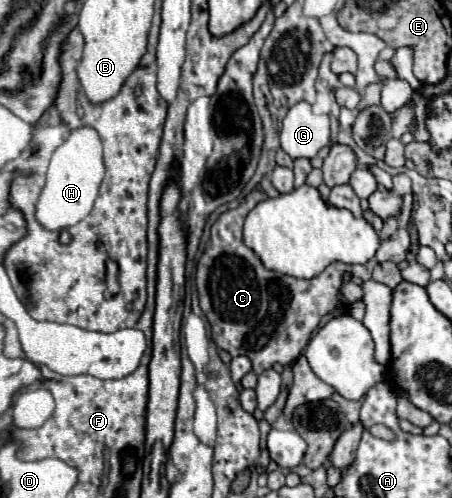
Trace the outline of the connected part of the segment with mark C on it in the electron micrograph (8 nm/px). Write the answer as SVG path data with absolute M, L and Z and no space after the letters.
M252 191L236 209L218 217L212 225L210 247L196 267L200 309L210 321L214 343L232 357L248 357L256 375L274 363L290 365L302 355L320 319L336 307L342 277L350 269L346 263L336 261L314 279L296 279L266 269L256 253L242 243L244 217L264 197L262 191Z

